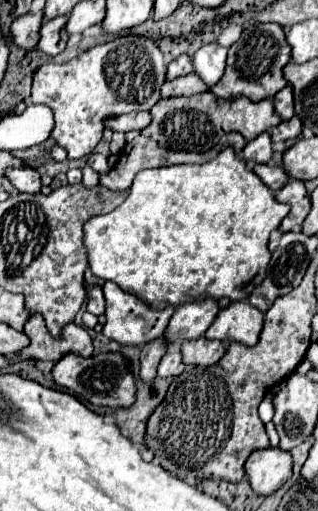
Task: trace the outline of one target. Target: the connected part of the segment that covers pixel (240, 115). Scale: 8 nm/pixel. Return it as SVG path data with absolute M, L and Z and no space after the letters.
M210 91L194 95L194 97L170 97L160 99L152 109L152 123L142 131L142 135L154 139L162 147L170 147L172 151L210 151L224 133L238 131L246 141L252 141L256 135L270 131L280 123L278 115L274 115L274 105L270 99L252 103L246 97L236 99L218 99Z

